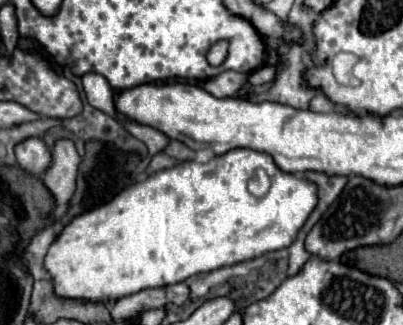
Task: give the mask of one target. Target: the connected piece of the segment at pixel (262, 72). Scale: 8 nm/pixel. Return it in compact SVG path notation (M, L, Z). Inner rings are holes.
M273 65L264 66L249 76L249 82L253 85L262 85L271 82L274 79L274 72L275 69Z

